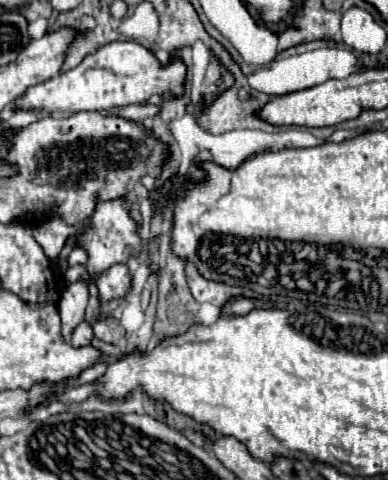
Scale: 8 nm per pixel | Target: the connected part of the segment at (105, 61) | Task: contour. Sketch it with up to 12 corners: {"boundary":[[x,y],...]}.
{"boundary":[[108,43],[28,87],[18,111],[110,111],[180,97],[186,65]]}

